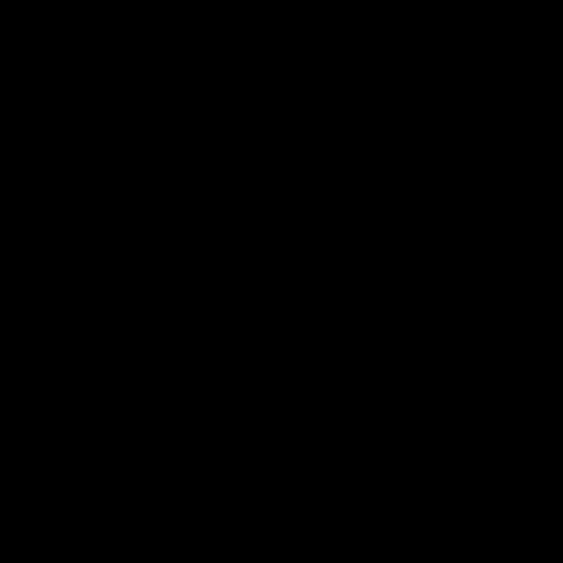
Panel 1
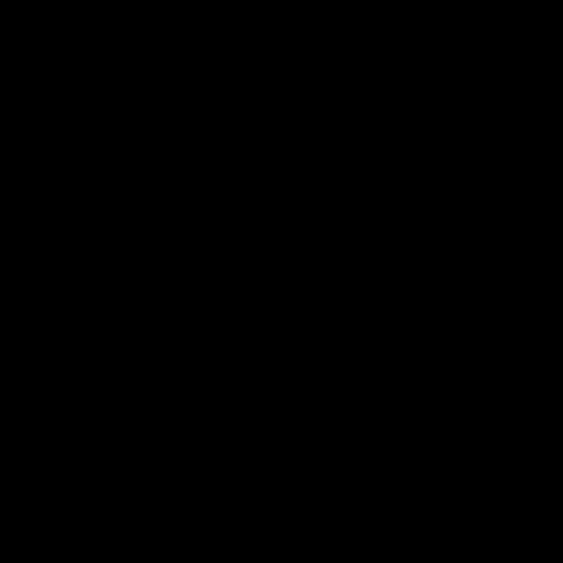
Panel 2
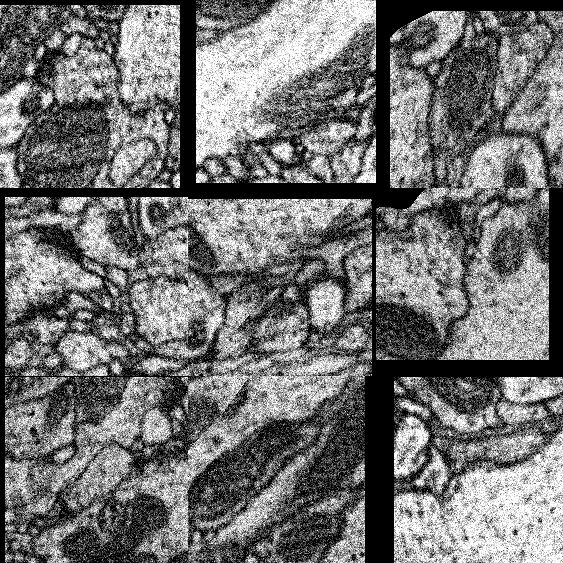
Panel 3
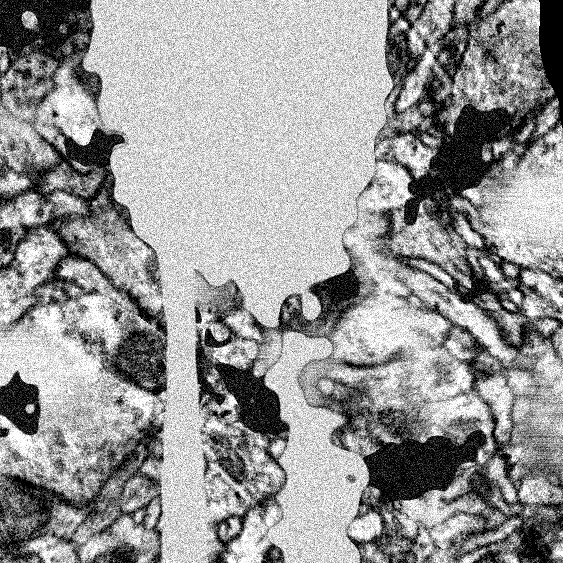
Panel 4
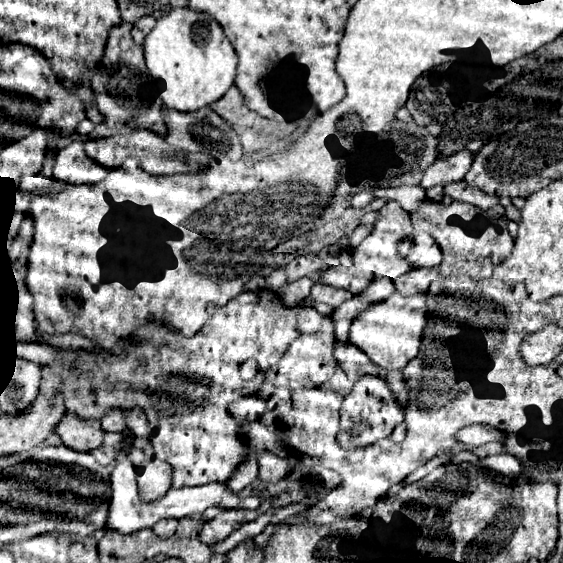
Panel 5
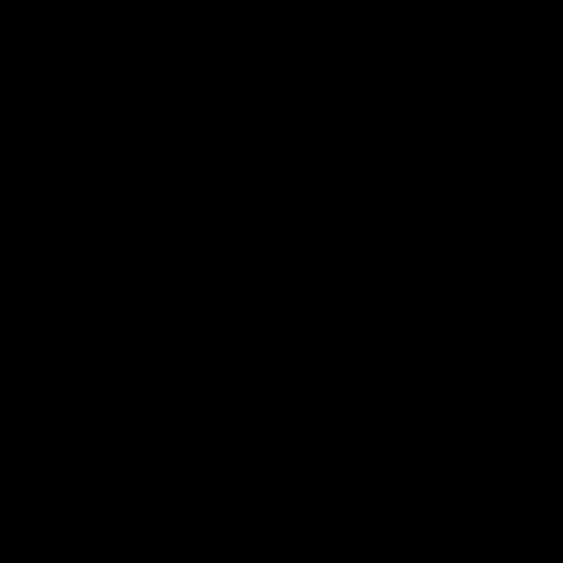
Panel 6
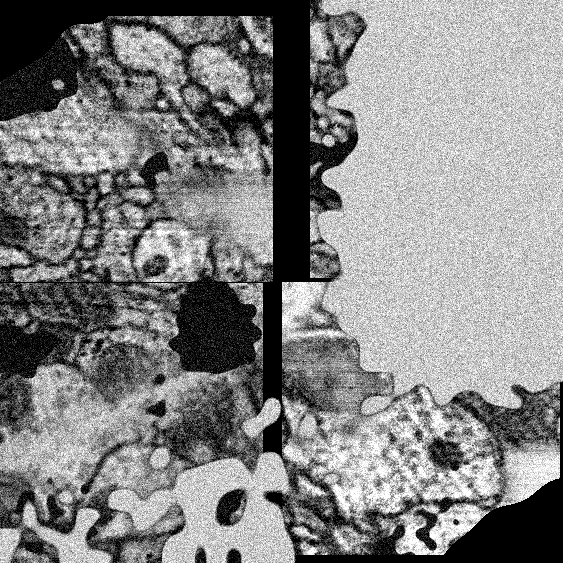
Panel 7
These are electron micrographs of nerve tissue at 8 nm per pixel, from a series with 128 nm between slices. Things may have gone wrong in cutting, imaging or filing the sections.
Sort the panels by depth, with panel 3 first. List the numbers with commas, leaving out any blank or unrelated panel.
3, 5, 7, 4

